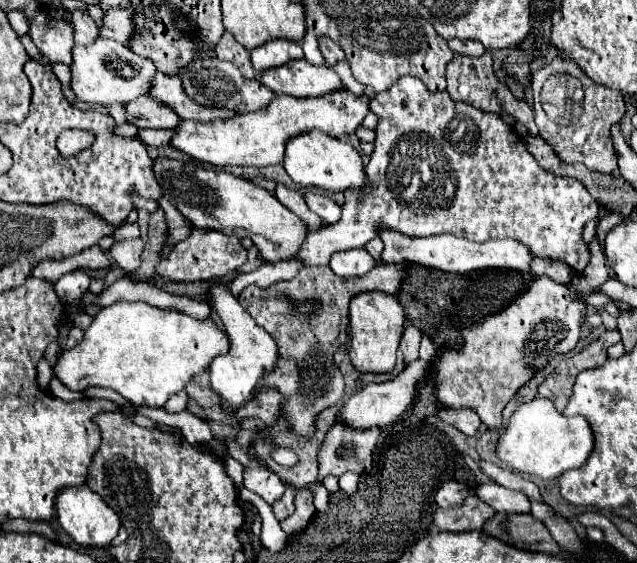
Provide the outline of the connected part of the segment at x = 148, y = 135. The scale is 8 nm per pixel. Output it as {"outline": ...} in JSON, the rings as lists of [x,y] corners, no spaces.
{"outline":[[[138,130],[136,138],[146,142],[146,146],[168,146],[174,130]]]}

